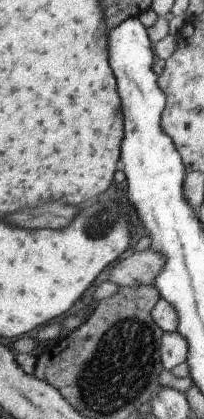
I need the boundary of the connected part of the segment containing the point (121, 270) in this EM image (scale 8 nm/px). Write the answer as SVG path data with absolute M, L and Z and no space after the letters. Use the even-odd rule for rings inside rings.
M153 249L135 251L112 267L107 280L115 282L121 288L153 285L165 265L166 258L162 252Z

